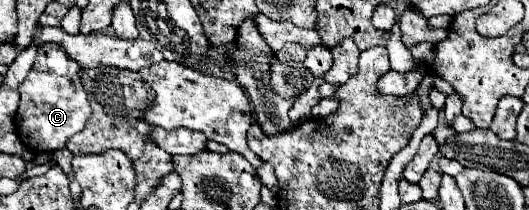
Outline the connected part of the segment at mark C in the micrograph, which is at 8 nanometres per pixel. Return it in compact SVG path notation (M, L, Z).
M43 44L37 50L35 64L29 70L27 80L21 82L19 96L17 132L31 152L53 152L65 148L69 138L81 132L91 116L89 100L79 80L79 66L57 44Z

